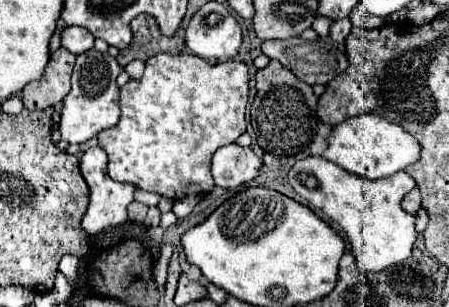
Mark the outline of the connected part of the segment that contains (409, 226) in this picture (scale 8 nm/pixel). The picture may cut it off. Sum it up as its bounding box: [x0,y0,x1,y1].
[288,157,418,273]

